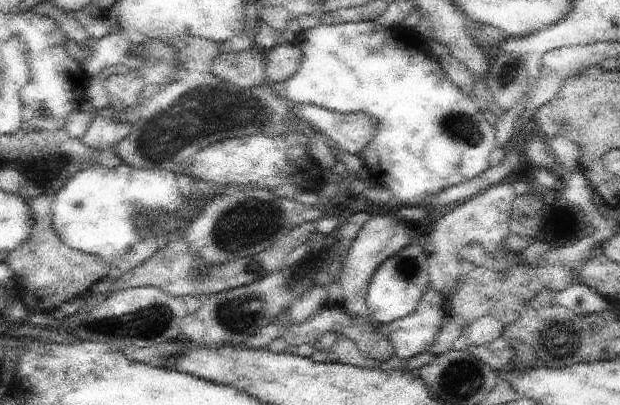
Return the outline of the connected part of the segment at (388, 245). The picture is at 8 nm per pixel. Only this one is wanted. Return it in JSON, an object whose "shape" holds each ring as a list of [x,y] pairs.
{"shape":[[[376,213],[372,215],[372,218],[358,232],[341,267],[340,282],[345,312],[352,314],[352,316],[364,316],[364,318],[369,316],[367,292],[373,275],[388,258],[391,258],[396,252],[404,250],[406,246],[414,244],[414,236],[416,235],[414,228],[408,222],[401,220],[400,216],[394,216],[394,214],[384,214],[383,216]]]}

